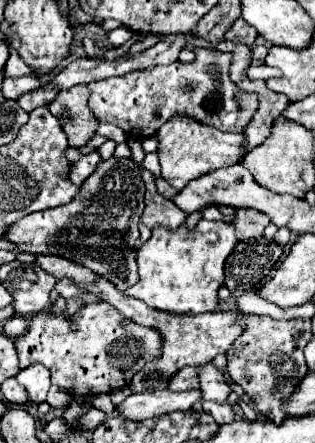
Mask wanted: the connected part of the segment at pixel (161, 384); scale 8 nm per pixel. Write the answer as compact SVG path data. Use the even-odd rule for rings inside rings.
M35 254L35 262L45 268L45 272L53 274L56 279L61 276L69 276L73 280L77 280L77 284L81 284L81 288L97 292L97 294L105 294L105 302L113 304L123 316L129 316L129 320L141 324L141 326L151 326L157 328L163 334L163 354L161 360L153 360L149 362L141 372L137 372L137 376L129 382L131 392L149 392L149 390L163 390L167 388L169 376L173 376L173 372L181 370L183 366L199 366L205 362L211 362L217 354L223 354L229 350L229 346L235 342L237 336L243 334L243 326L239 324L243 312L237 308L237 304L231 304L229 310L219 310L219 312L205 312L205 314L171 314L171 312L163 312L157 308L149 308L145 302L129 298L125 294L121 294L115 284L111 284L105 278L99 278L95 272L91 272L89 268L67 260L67 258L59 258L59 256L45 256L45 254Z

